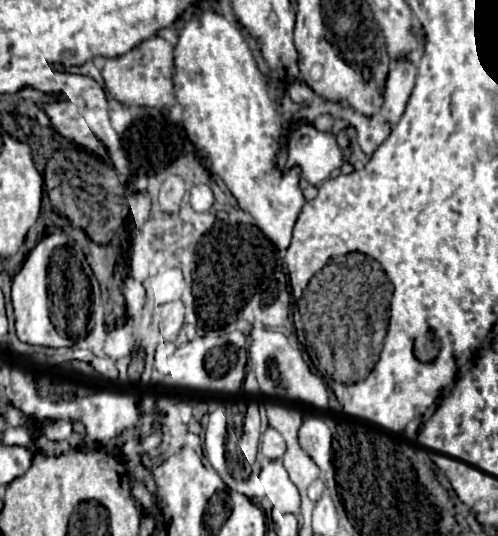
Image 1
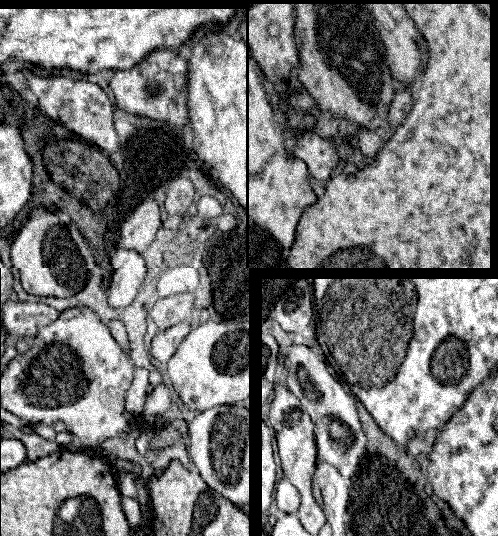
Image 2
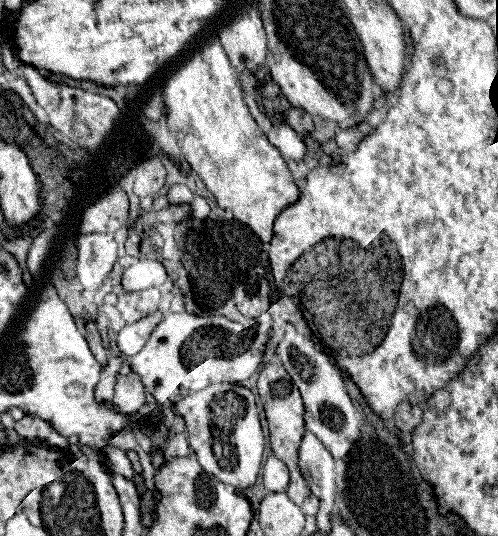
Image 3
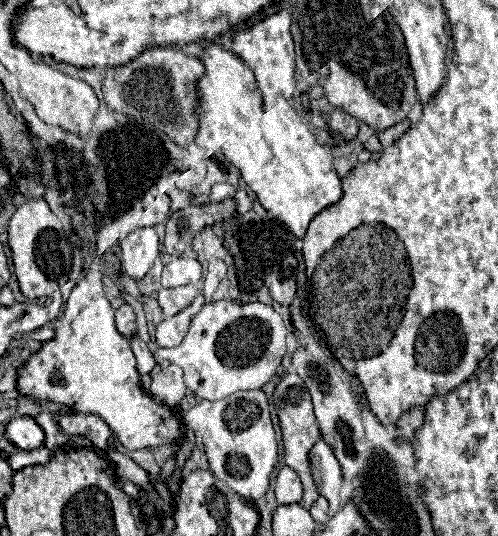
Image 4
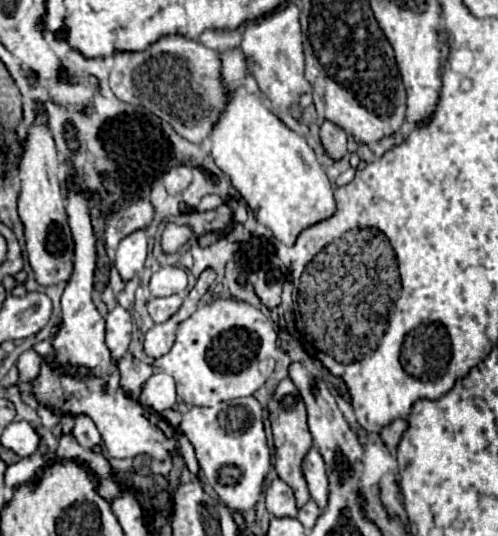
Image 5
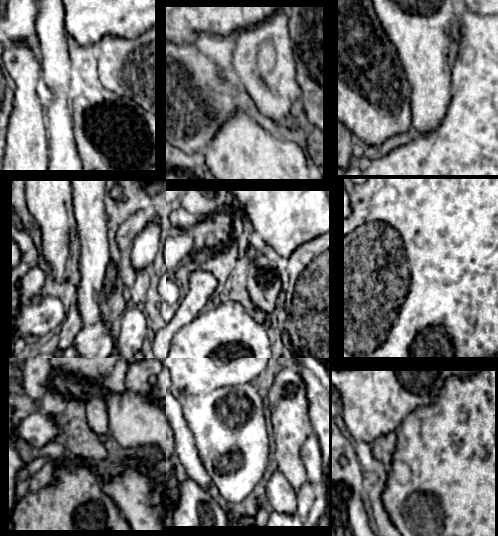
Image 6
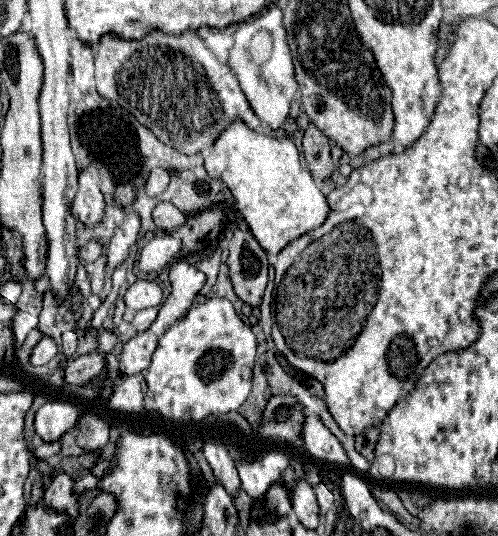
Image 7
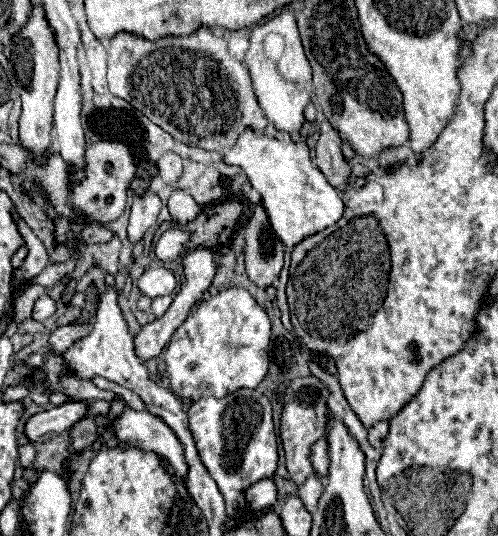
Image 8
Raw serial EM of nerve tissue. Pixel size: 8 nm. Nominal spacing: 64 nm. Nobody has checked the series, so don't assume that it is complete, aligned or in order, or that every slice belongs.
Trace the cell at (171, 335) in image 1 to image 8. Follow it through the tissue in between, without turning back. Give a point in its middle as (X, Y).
(160, 305)

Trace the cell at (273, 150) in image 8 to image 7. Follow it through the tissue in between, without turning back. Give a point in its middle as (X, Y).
(281, 201)

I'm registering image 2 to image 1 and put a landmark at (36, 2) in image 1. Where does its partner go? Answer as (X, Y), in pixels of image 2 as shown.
(44, 13)

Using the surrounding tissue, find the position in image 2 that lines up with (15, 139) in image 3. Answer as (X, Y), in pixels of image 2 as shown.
(5, 126)

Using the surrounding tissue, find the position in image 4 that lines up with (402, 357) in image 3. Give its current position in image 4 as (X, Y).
(411, 364)

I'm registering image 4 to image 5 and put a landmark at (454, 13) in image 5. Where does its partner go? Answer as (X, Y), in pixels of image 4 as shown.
(464, 4)

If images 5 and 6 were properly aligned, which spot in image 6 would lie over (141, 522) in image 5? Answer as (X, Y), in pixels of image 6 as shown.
(150, 516)

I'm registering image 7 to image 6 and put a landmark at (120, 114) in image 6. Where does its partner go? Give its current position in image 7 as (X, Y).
(117, 126)

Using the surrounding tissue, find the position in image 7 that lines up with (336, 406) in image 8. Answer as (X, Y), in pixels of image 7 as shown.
(320, 417)

